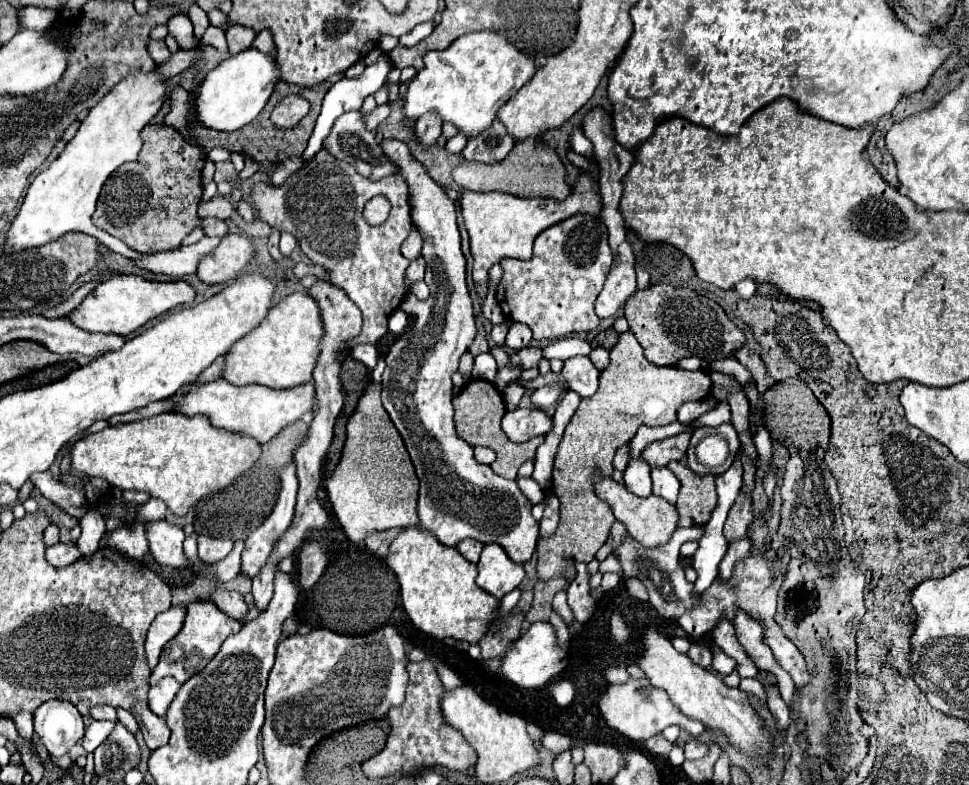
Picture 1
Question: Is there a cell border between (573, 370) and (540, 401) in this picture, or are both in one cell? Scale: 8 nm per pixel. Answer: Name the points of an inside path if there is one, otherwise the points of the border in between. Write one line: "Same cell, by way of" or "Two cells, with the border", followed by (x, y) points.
Two cells, with the border (534, 391), (537, 390), (537, 388), (541, 388), (541, 386), (550, 383), (554, 384), (558, 382), (563, 382), (563, 384), (566, 384), (567, 390)

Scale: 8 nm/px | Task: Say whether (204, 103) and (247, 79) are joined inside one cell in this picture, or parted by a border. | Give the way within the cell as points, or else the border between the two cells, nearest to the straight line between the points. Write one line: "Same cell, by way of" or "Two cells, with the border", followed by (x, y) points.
Same cell, by way of (224, 97)

